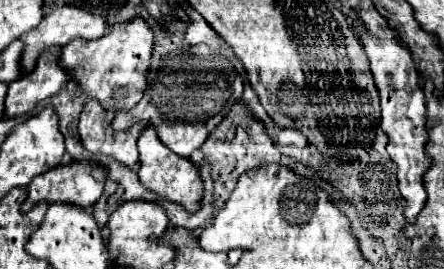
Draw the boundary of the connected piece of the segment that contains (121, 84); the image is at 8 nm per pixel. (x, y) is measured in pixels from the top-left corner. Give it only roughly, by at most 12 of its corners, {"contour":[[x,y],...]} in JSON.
{"contour":[[142,17],[70,41],[62,65],[104,109],[146,91],[154,33]]}

